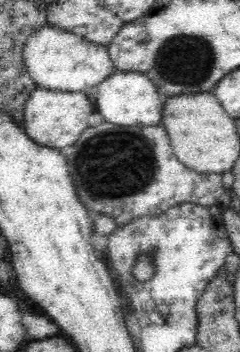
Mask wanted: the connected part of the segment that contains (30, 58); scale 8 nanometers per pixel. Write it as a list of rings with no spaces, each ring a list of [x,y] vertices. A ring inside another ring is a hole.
[[[47,23],[26,39],[23,60],[28,75],[37,87],[52,91],[93,93],[99,83],[116,72],[107,46],[86,41],[83,37]]]

